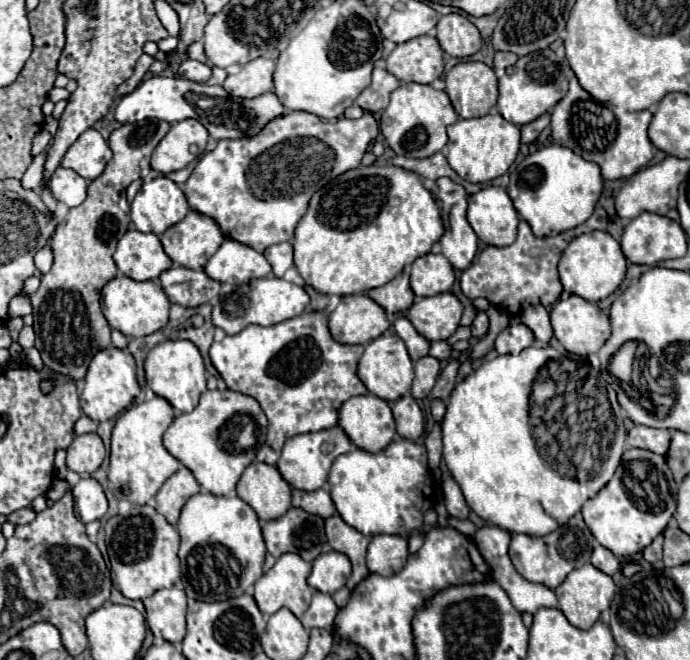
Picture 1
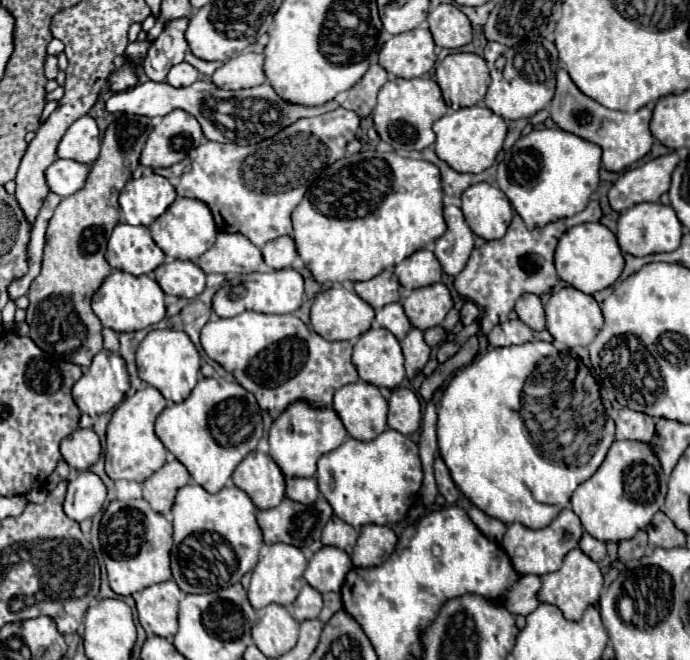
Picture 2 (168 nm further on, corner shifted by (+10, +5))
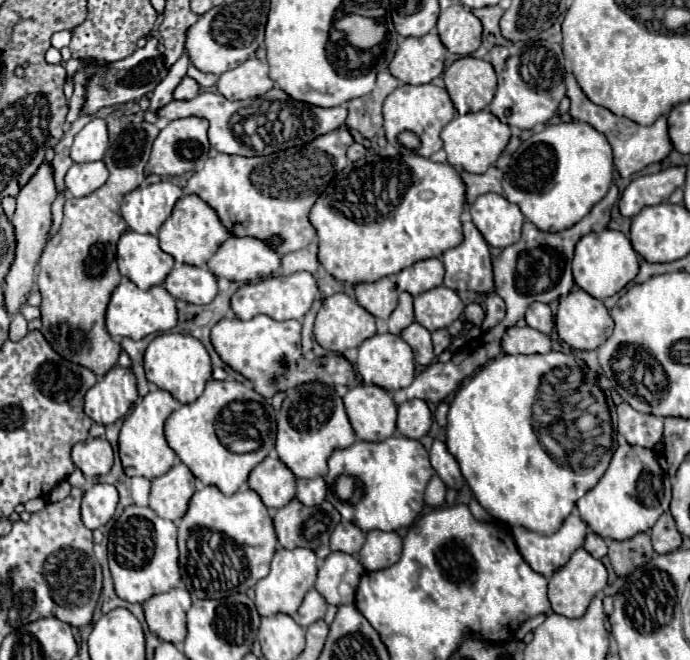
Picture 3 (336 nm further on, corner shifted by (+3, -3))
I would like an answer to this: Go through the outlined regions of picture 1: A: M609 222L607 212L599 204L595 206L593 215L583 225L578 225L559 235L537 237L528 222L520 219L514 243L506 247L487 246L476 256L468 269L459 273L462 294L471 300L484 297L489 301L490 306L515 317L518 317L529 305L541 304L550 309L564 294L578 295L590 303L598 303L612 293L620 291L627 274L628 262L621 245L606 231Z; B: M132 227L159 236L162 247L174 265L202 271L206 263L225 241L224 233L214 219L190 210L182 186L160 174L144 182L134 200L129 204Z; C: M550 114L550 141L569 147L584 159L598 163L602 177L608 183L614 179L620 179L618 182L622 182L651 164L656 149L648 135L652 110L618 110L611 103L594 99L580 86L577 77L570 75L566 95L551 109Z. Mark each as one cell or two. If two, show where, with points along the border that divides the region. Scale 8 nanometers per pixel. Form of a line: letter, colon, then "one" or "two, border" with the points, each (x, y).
A: two, border (605, 230), (595, 229), (577, 234), (561, 252), (556, 268), (564, 293)
B: two, border (189, 209), (179, 220), (158, 235)
C: one

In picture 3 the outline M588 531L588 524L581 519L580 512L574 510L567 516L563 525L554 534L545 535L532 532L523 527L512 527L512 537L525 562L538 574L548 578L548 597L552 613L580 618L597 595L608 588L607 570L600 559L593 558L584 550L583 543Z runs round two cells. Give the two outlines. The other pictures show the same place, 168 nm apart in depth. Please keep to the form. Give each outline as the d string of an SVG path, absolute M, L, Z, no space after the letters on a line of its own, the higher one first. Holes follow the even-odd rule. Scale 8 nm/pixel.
M574 510L554 534L545 535L539 532L532 532L523 527L512 527L512 537L528 566L531 566L531 569L535 570L535 572L549 579L555 570L558 570L568 562L575 550L583 547L587 531L588 524L581 519L580 512Z
M582 547L571 554L568 562L555 570L548 579L548 597L552 613L567 616L567 618L580 618L585 614L589 604L597 595L603 594L603 588L608 588L607 570L600 559L593 558Z

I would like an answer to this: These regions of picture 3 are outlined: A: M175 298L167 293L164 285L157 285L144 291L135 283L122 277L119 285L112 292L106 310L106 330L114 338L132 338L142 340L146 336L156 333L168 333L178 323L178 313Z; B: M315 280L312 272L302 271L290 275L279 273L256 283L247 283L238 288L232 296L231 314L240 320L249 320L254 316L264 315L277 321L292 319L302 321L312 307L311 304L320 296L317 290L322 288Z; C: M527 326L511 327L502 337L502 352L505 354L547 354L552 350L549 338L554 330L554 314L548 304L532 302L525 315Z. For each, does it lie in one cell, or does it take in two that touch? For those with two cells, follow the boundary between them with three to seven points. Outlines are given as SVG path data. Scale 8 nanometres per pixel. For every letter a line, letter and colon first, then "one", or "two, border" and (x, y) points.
A: one
B: one
C: two, border (527, 325), (538, 329), (549, 335)

